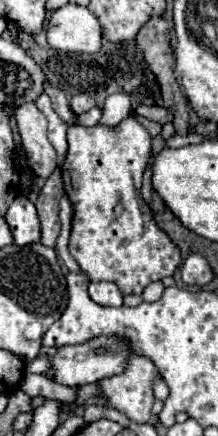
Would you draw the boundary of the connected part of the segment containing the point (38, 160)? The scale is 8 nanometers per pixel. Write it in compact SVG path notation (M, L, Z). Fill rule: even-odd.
M24 102L16 108L16 124L22 136L22 148L28 154L32 172L46 180L56 168L56 150L46 136L48 120L34 102Z

